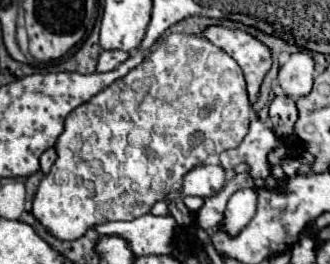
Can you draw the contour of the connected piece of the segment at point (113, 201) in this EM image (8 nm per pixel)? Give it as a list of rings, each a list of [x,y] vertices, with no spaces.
[[[169,34],[137,68],[129,70],[121,80],[115,80],[65,118],[65,128],[55,142],[57,160],[39,184],[33,214],[59,240],[77,240],[89,228],[103,222],[139,218],[155,202],[163,200],[167,190],[179,184],[193,166],[203,164],[213,150],[221,154],[237,148],[249,132],[249,116],[251,104],[239,64],[201,36]]]

